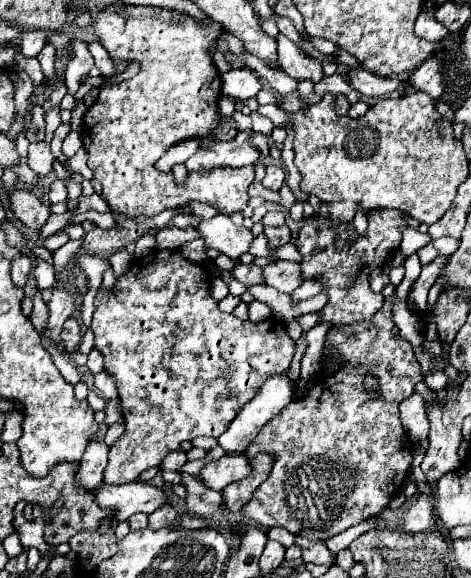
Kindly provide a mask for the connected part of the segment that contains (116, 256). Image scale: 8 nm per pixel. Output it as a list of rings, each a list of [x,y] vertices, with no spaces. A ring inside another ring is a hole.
[[[119,250],[109,256],[109,264],[115,270],[115,276],[121,276],[125,270],[129,270],[131,262],[133,262],[133,254],[129,254],[127,250]]]

